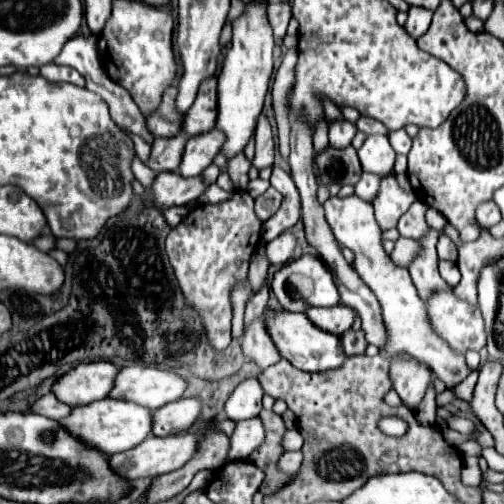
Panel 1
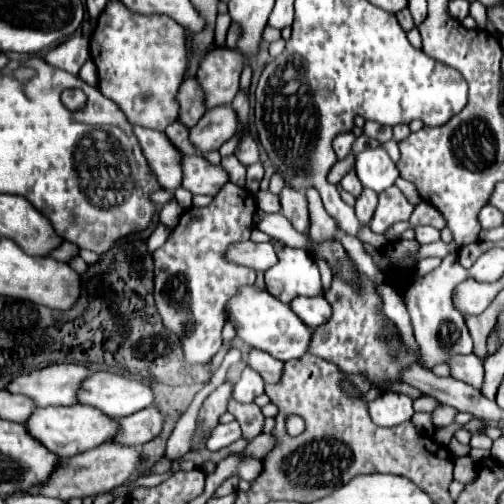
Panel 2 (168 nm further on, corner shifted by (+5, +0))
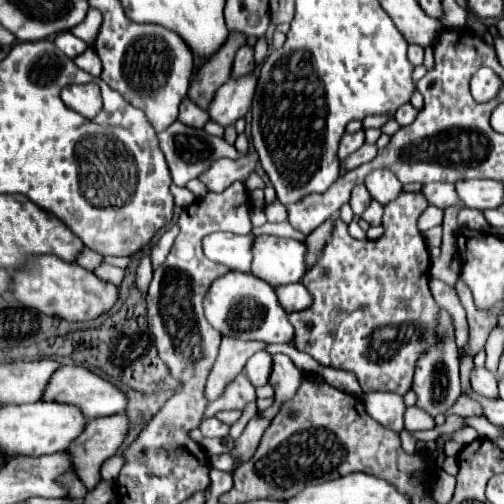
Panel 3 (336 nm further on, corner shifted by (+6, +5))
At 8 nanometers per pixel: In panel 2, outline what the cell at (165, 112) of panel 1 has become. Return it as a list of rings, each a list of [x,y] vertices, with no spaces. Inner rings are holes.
[[[186,78],[180,86],[178,92],[178,102],[180,102],[180,116],[188,128],[192,128],[206,112],[206,102],[204,102],[204,92],[198,84],[196,78]]]

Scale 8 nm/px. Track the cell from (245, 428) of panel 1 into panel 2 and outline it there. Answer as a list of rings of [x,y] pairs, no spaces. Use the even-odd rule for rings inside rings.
[[[238,422],[218,424],[218,426],[212,430],[212,434],[210,434],[210,440],[208,440],[206,448],[208,448],[208,450],[220,450],[220,448],[224,448],[224,446],[232,444],[234,440],[238,440],[240,436],[242,436],[242,432],[240,432]]]

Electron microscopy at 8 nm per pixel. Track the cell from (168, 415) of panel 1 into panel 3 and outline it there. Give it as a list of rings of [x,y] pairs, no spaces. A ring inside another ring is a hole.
[[[125,413],[97,417],[91,419],[81,437],[71,443],[69,453],[73,455],[73,463],[77,463],[77,473],[87,491],[95,489],[95,485],[101,481],[99,469],[103,461],[119,451],[129,429],[131,419]]]

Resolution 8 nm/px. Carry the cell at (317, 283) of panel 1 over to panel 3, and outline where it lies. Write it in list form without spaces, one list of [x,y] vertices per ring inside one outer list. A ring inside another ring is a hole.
[[[261,235],[253,245],[251,273],[267,281],[271,287],[299,283],[307,273],[307,245],[295,239]]]

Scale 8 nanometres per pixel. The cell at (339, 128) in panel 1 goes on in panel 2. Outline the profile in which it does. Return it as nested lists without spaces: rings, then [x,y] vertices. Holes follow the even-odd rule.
[[[346,132],[346,134],[342,134],[342,136],[336,136],[336,140],[334,140],[334,152],[336,152],[338,160],[346,158],[346,156],[352,152],[354,140],[356,140],[356,136],[354,136],[352,132]]]

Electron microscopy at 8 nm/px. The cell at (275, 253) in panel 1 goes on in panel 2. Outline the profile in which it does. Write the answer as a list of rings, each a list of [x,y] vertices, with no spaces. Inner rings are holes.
[[[234,242],[224,250],[224,258],[232,264],[252,268],[254,272],[264,272],[276,262],[276,248],[272,246],[272,242]]]

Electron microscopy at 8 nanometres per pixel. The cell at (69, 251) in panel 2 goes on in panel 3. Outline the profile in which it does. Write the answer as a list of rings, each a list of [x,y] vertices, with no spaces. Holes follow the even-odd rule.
[[[83,247],[81,255],[77,255],[77,265],[81,265],[83,269],[89,269],[91,271],[91,269],[95,269],[101,263],[103,263],[103,257],[99,253],[87,249],[87,247]]]

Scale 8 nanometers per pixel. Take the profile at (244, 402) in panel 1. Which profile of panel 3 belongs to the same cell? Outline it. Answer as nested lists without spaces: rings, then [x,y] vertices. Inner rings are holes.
[[[259,351],[247,361],[243,373],[245,377],[249,377],[253,387],[261,387],[261,385],[267,385],[269,371],[271,371],[271,355],[265,351]]]

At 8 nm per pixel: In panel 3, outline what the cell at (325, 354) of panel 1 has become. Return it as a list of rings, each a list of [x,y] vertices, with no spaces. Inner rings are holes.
[[[229,271],[227,275],[213,281],[209,287],[205,301],[205,317],[207,321],[221,331],[221,335],[229,335],[245,341],[265,341],[265,343],[291,343],[295,333],[289,321],[289,313],[277,301],[275,289],[253,273]]]

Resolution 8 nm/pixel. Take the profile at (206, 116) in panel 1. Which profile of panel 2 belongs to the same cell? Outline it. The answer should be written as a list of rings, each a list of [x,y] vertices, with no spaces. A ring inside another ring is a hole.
[[[216,48],[202,60],[196,78],[202,84],[208,108],[232,102],[240,88],[242,62],[242,54],[230,48]]]

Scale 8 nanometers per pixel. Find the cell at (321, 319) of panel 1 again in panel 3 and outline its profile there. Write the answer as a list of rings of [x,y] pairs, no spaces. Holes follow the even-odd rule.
[[[291,283],[291,285],[281,285],[277,291],[281,307],[287,309],[287,313],[293,311],[305,311],[309,305],[313,305],[313,295],[305,289],[303,283]]]

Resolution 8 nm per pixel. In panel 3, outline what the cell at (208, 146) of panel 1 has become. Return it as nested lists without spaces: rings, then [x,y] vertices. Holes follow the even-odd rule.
[[[245,75],[241,79],[229,79],[225,85],[221,85],[207,109],[211,121],[227,127],[243,117],[251,107],[255,83],[257,79],[253,75]]]

